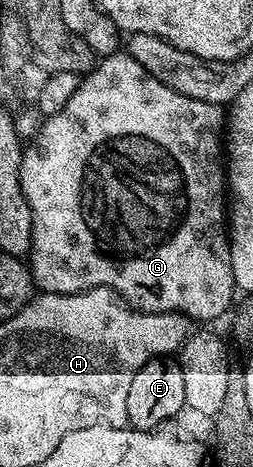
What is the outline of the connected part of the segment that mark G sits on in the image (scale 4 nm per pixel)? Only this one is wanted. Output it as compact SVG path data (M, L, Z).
M127 53L107 55L79 82L76 93L68 97L68 105L60 113L47 115L41 120L42 128L31 147L22 153L20 185L30 206L34 222L34 237L28 252L28 266L34 273L35 284L43 292L73 294L91 287L109 287L139 308L147 311L182 312L191 320L218 319L231 310L236 299L230 236L228 234L228 180L224 170L224 111L208 101L185 96L146 72Z

